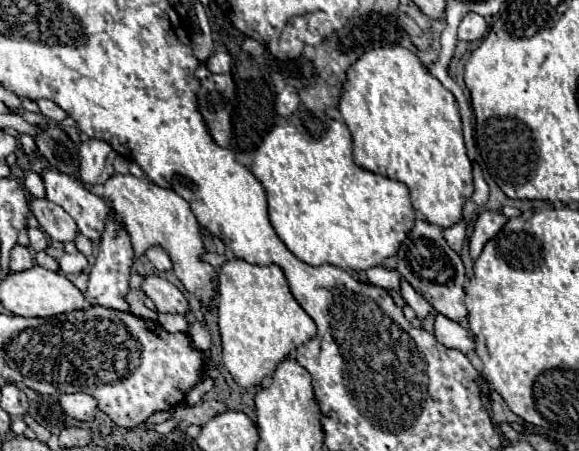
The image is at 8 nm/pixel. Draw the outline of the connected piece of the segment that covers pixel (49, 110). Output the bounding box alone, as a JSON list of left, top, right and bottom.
[37,100,67,122]

